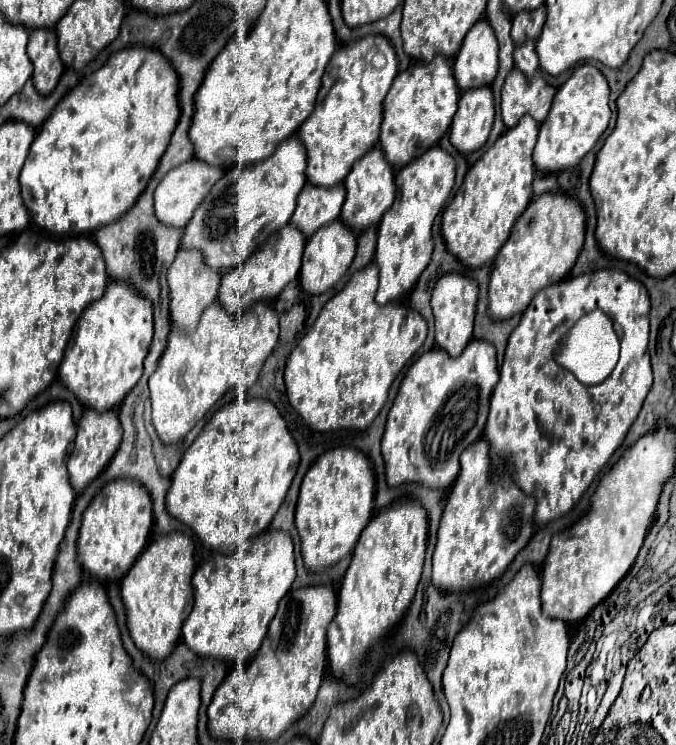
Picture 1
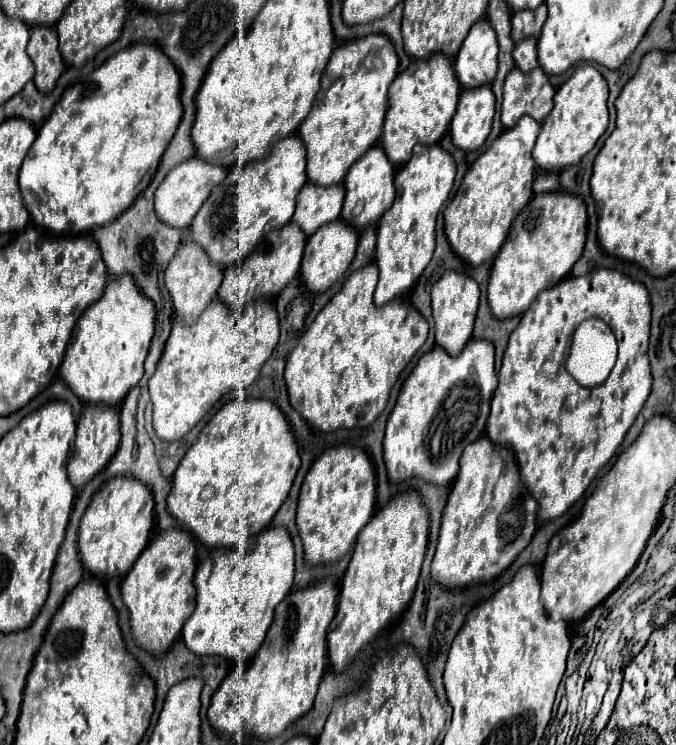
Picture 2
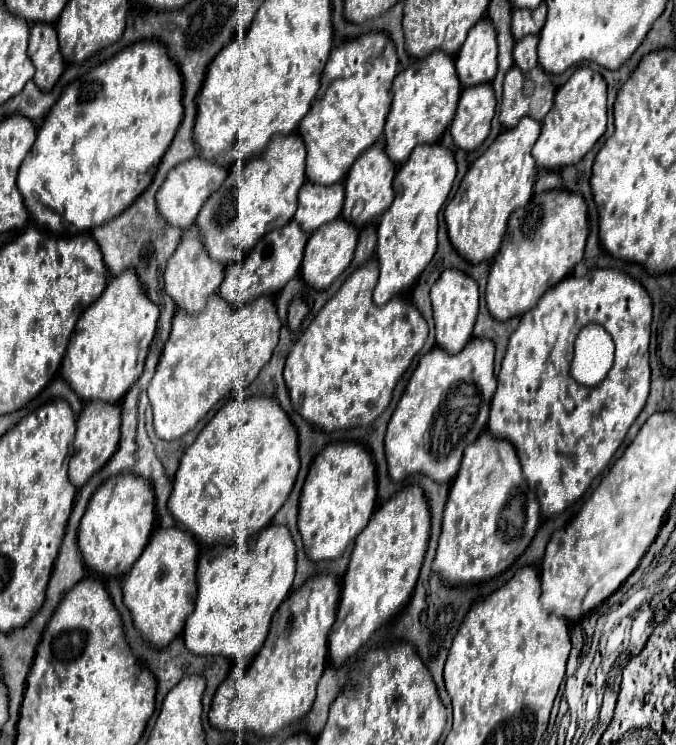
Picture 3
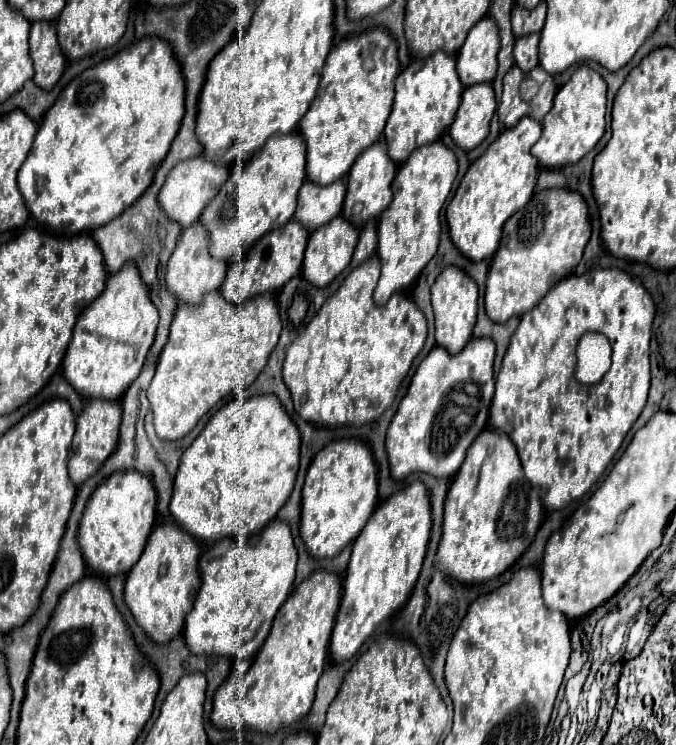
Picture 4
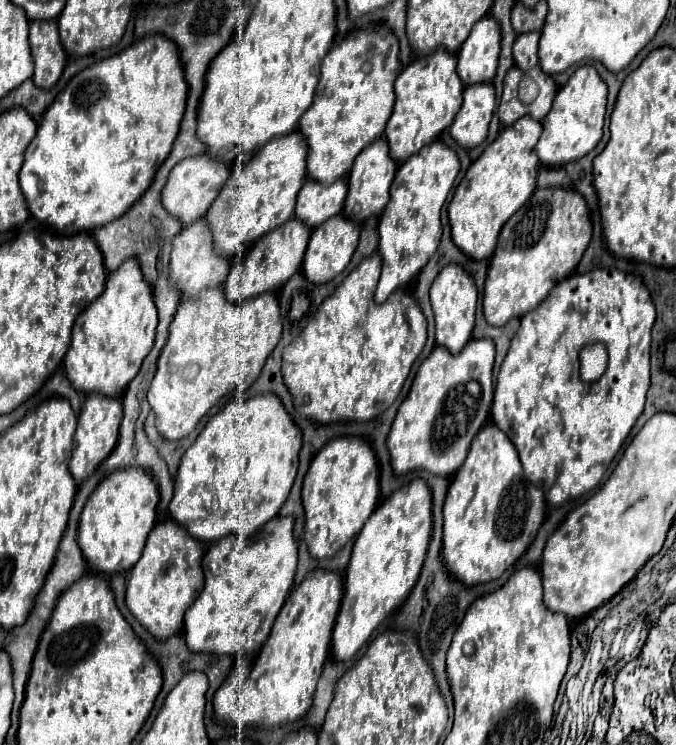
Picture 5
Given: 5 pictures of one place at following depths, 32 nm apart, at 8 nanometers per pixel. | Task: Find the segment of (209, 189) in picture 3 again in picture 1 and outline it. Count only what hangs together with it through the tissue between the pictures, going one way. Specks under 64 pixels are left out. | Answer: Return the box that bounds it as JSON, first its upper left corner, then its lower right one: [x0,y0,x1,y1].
[154,158,224,228]

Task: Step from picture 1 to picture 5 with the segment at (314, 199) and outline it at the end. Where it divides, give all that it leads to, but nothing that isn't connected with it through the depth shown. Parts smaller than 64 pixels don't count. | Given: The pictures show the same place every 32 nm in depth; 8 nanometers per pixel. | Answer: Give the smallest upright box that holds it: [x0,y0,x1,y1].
[296,180,348,228]

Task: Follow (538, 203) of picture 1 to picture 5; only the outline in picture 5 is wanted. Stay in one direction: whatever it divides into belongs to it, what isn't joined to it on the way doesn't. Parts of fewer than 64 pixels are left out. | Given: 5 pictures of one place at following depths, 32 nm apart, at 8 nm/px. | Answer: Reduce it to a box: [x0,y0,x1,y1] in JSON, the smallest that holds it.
[484,188,592,326]

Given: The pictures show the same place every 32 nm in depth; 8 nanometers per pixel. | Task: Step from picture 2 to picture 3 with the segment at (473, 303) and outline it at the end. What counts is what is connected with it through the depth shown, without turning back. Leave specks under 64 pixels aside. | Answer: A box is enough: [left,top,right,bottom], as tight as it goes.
[432,268,478,354]

